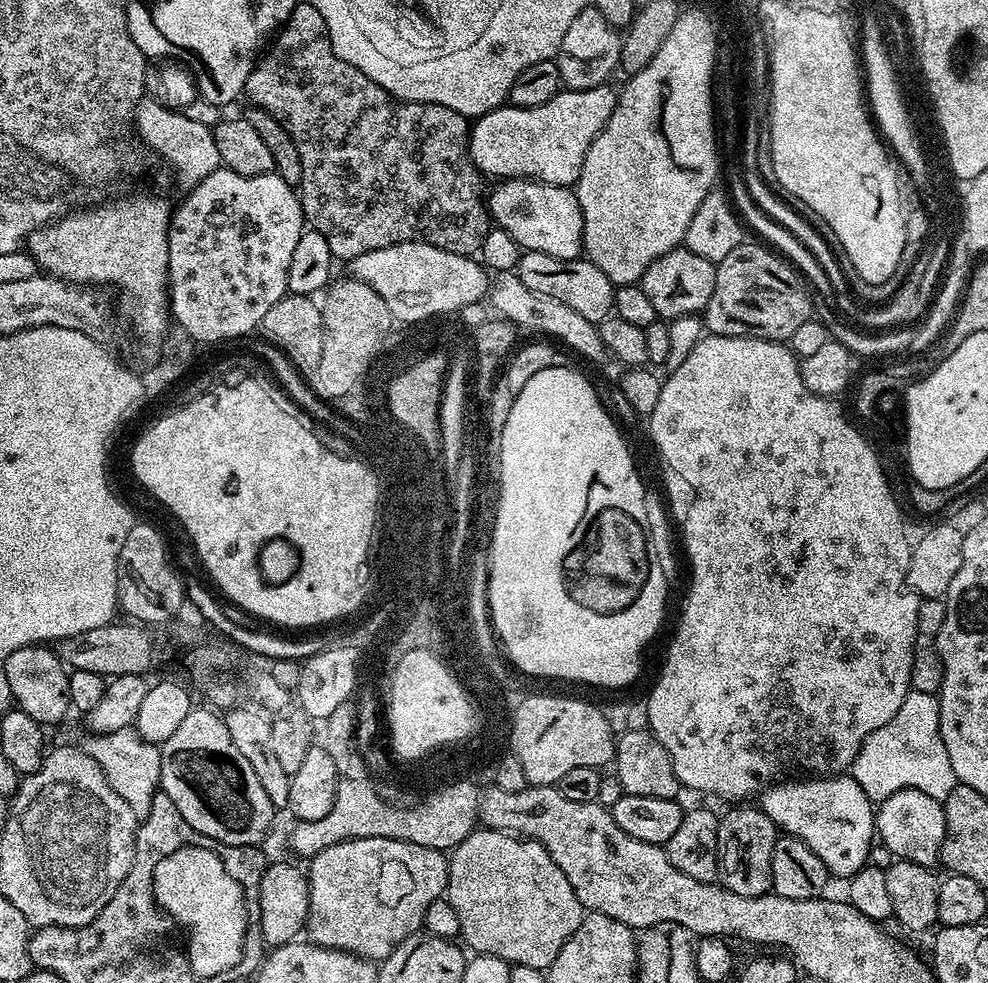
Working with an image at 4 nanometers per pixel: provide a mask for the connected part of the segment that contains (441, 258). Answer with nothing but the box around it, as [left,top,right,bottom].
[346,240,490,326]

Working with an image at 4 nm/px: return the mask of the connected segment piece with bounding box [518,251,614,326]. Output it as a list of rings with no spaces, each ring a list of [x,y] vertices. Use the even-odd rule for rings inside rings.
[[[525,251],[520,257],[518,265],[518,275],[520,281],[530,290],[534,290],[543,296],[558,298],[570,310],[578,310],[582,318],[599,326],[602,321],[613,315],[612,293],[614,285],[594,262],[587,258],[577,258],[575,260],[563,260],[562,258],[550,258],[550,254],[541,252]]]

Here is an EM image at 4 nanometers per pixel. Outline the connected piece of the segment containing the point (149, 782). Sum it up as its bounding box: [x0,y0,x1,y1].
[86,727,162,821]

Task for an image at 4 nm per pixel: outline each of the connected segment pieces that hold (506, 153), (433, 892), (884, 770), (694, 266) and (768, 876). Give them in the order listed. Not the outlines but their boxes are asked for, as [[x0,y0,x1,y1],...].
[[468,84,617,185],[306,838,448,962],[850,691,958,802],[638,246,716,321],[718,806,778,896]]

